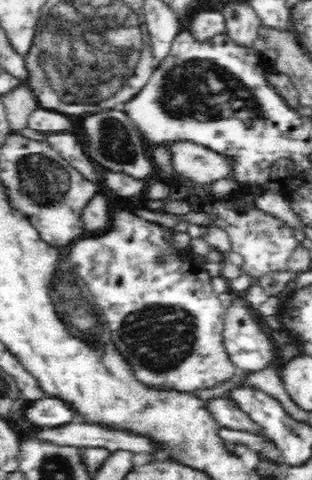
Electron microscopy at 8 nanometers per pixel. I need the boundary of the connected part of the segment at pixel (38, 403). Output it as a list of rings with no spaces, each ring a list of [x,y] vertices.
[[[44,396],[26,405],[26,419],[41,428],[53,428],[84,421],[84,414],[72,402],[60,396]]]

